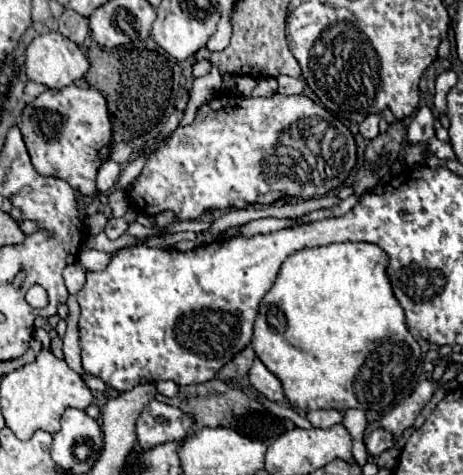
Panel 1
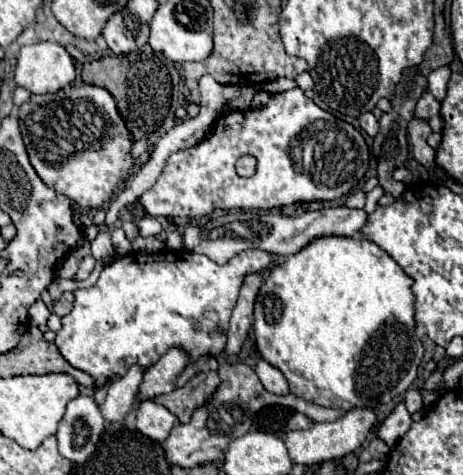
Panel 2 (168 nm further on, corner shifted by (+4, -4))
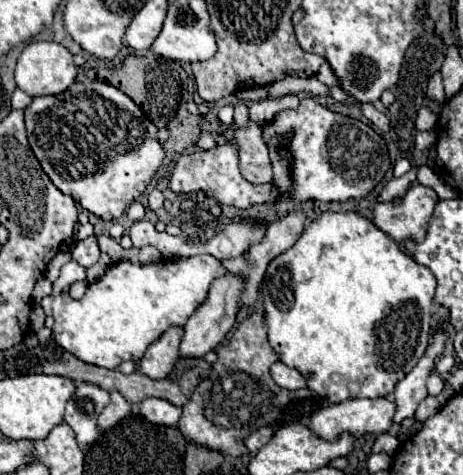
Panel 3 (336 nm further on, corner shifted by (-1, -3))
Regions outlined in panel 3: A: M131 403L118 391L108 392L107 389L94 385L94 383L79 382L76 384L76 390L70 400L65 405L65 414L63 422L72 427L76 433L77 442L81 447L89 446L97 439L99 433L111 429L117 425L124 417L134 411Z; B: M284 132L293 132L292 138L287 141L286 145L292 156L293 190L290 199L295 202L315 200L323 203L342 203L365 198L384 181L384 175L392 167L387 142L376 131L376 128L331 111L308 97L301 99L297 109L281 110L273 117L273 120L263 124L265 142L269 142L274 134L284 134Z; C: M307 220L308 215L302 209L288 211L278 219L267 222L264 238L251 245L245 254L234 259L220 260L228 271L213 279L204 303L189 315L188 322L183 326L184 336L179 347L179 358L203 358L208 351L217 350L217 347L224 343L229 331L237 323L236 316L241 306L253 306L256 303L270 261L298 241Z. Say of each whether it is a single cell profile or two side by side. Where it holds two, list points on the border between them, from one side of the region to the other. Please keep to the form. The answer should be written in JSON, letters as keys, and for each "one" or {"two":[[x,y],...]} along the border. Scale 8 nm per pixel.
{"A":{"two":[[111,392],[109,402],[97,415],[96,423],[100,432]]},"B":"one","C":{"two":[[228,271],[239,273],[244,278],[245,284],[240,298],[241,305]]}}

